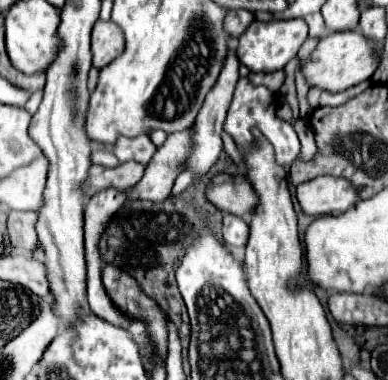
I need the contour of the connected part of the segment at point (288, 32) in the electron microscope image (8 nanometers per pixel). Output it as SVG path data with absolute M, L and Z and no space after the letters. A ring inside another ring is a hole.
M287 19L287 21L253 21L245 35L239 37L237 43L237 59L249 67L253 73L273 73L283 69L299 51L303 41L307 39L307 23L303 19Z

